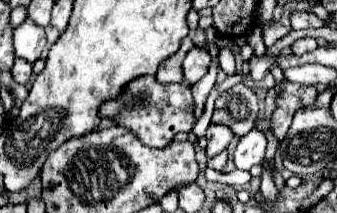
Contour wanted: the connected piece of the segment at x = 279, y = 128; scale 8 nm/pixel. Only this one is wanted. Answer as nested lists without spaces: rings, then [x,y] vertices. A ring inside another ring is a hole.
[[[282,81],[280,93],[276,95],[276,109],[272,113],[272,131],[278,139],[284,139],[292,117],[298,109],[308,107],[316,99],[316,87],[314,85],[298,85],[292,81]]]

